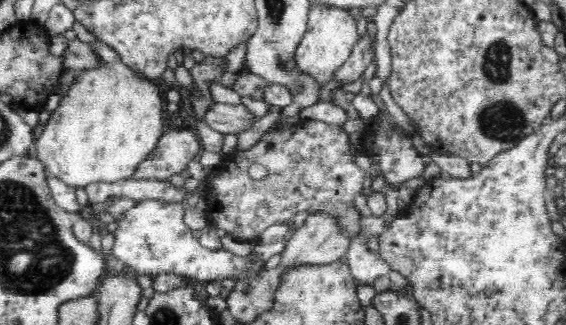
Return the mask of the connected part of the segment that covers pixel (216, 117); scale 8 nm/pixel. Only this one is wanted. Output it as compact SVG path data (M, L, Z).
M214 103L206 111L204 120L210 128L225 134L236 134L252 128L257 117L242 103Z

